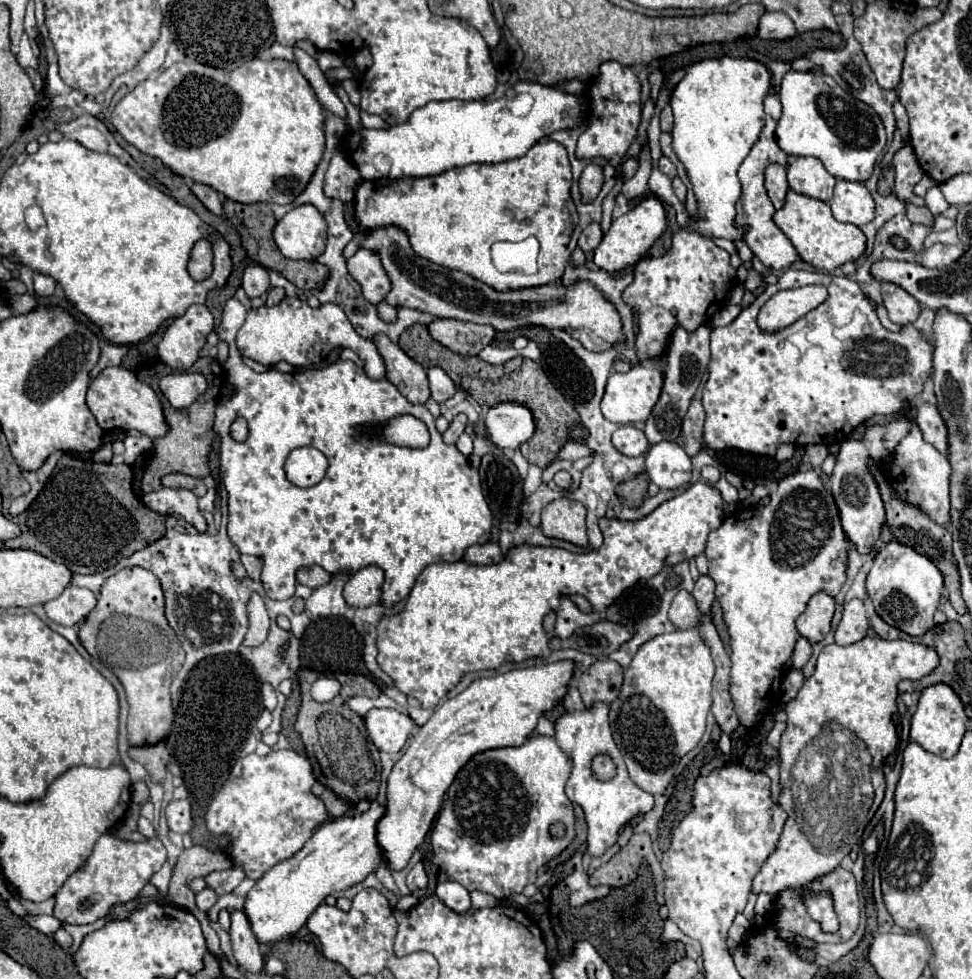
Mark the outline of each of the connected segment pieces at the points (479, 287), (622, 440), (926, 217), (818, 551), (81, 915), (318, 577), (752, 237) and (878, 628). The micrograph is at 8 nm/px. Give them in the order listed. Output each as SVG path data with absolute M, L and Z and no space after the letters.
M384 227L356 235L346 245L344 257L352 257L360 247L380 253L382 265L392 281L392 291L386 295L386 301L394 307L410 307L424 313L432 313L436 317L494 325L496 331L512 331L528 325L538 325L544 329L562 329L592 353L602 353L606 349L612 349L614 345L626 343L626 335L622 333L622 317L618 309L614 307L614 303L606 301L606 297L602 297L602 293L594 285L590 285L590 281L574 281L570 285L548 283L502 293L466 273L448 271L446 267L434 265L414 255L406 233L398 227Z
M622 425L612 435L612 445L626 457L638 457L648 449L646 435L634 425Z
M906 201L906 217L912 223L922 223L922 225L932 223L932 213L928 211L928 207L916 207L916 205L910 205L910 201Z
M814 469L784 477L770 493L770 501L764 507L744 509L738 515L734 513L708 535L708 577L712 577L716 583L716 599L722 605L724 623L730 635L730 695L734 699L734 709L742 725L754 725L768 713L772 701L780 697L782 665L790 659L794 643L800 637L794 621L804 613L814 593L824 591L830 593L830 597L836 597L840 593L846 581L848 549L850 539L840 525L836 501Z
M102 835L96 841L92 855L86 861L84 871L76 871L66 879L66 883L56 893L54 917L70 925L88 925L98 919L104 919L114 905L124 905L140 895L150 877L166 861L164 845L152 837L146 843L120 841L112 835Z
M302 567L298 573L296 573L296 581L300 583L300 585L306 585L306 587L312 587L312 589L316 589L316 587L322 587L322 585L326 585L328 581L330 581L330 573L326 573L322 567Z
M768 95L764 99L764 111L766 111L766 125L758 137L758 141L754 143L754 147L750 149L748 157L744 159L744 163L740 165L740 183L742 183L742 197L738 201L738 207L740 207L740 215L736 215L736 221L734 225L738 225L740 229L748 229L744 231L744 241L746 245L750 247L750 251L768 267L768 269L774 269L774 271L780 271L780 269L786 269L790 267L796 259L798 259L798 253L794 251L792 243L786 239L786 235L774 225L772 221L772 215L774 215L774 207L766 195L766 189L764 189L764 169L770 165L770 163L780 163L780 165L786 165L786 153L778 147L776 139L774 139L774 129L776 129L776 123L780 119L780 113L782 113L782 107L780 107L780 101L776 95Z
M878 615L872 617L870 625L872 625L872 629L874 629L882 639L900 639L900 637L904 635L900 629L894 629L894 627L890 627L888 623L884 623Z

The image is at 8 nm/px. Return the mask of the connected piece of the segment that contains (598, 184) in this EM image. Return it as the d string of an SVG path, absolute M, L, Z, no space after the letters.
M590 163L582 175L580 175L580 195L582 195L582 203L592 203L600 189L602 189L602 167L596 163Z

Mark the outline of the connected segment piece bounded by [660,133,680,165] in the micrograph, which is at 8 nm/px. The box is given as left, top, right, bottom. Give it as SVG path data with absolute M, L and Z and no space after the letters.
M662 133L662 135L660 135L660 147L662 147L662 153L664 153L674 165L680 163L678 157L676 157L676 153L674 153L674 149L672 149L672 137L670 137L670 133Z

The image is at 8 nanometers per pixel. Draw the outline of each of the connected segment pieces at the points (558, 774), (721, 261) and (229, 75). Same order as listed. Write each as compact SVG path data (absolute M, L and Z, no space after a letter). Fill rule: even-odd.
M532 735L524 745L520 747L506 747L506 749L492 749L492 751L484 751L484 753L478 753L474 755L462 769L460 773L456 775L454 783L450 785L448 793L446 793L446 801L444 801L444 807L440 809L434 825L432 825L432 831L430 831L430 841L432 841L432 869L434 869L434 875L438 881L456 881L460 883L462 887L466 887L468 891L484 891L484 893L490 893L498 899L508 899L512 895L518 895L522 893L522 889L528 885L528 883L534 883L536 881L536 871L548 863L552 857L556 857L560 851L566 849L566 845L574 839L574 809L572 809L572 803L568 801L566 793L564 793L564 787L566 787L566 781L570 777L570 771L572 771L572 761L570 757L558 747L558 743L554 741L554 737L544 737L544 735ZM552 823L564 823L566 825L566 837L562 839L552 839L548 835L548 827Z
M680 229L672 237L672 249L662 257L644 257L634 269L634 281L622 293L622 299L632 307L638 309L638 333L636 333L636 353L640 361L648 361L658 357L666 349L666 339L674 325L682 325L688 331L694 331L698 325L710 323L714 313L718 313L726 305L728 287L734 281L734 267L730 265L728 251L716 247L710 237L702 237L696 231Z
M252 59L232 71L202 63L176 63L158 77L136 85L114 107L110 123L130 145L150 157L160 157L172 173L210 185L226 199L238 203L292 203L308 185L324 153L322 107L298 67L280 59L272 59L268 63ZM158 129L168 145L158 145L158 139L154 137Z

